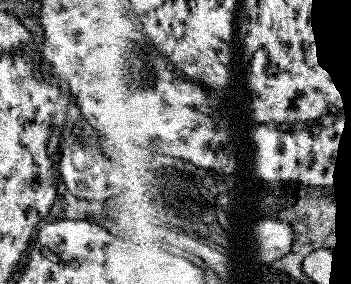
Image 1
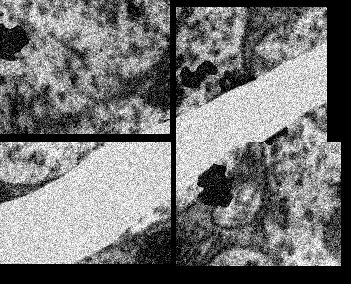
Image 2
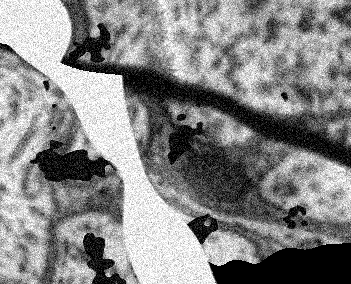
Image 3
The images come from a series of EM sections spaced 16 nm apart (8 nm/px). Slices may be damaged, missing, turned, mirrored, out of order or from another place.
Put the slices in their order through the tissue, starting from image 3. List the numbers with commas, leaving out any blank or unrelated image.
3, 2, 1

